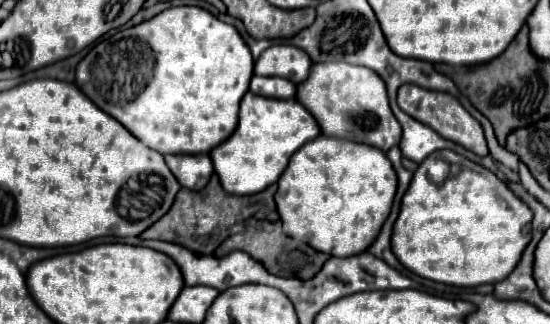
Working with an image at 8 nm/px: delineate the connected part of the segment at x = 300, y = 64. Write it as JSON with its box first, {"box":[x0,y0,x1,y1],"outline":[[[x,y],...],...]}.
{"box":[254,44,312,84],"outline":[[[276,44],[264,50],[254,64],[254,74],[258,76],[282,76],[294,84],[300,84],[312,66],[308,54],[290,44]]]}

